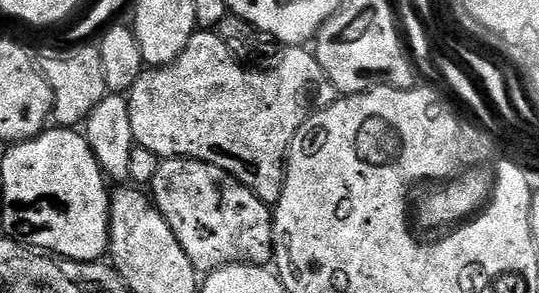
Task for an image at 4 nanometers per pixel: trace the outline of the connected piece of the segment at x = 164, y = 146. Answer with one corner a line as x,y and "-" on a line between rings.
201,29
193,34
191,41
187,41
187,49
183,49
183,53
179,53
179,57
175,57
175,61
171,61
165,67
149,67
142,71
133,88
128,91
127,98
131,111
131,133
136,146
143,149
151,149
151,153
158,155
163,161
166,159
194,159
195,161
203,161
204,163
215,165
219,169
226,171
231,177
238,179
244,187
254,191
263,202
275,205
283,193
285,165
295,133
299,133
299,129
309,118
311,112
324,111
326,107
336,103
339,93
335,89
335,85
327,77
327,73
323,73
323,65
319,65
316,54
304,46
288,48
280,62
268,69
250,69
234,55
233,50
216,33
209,29

